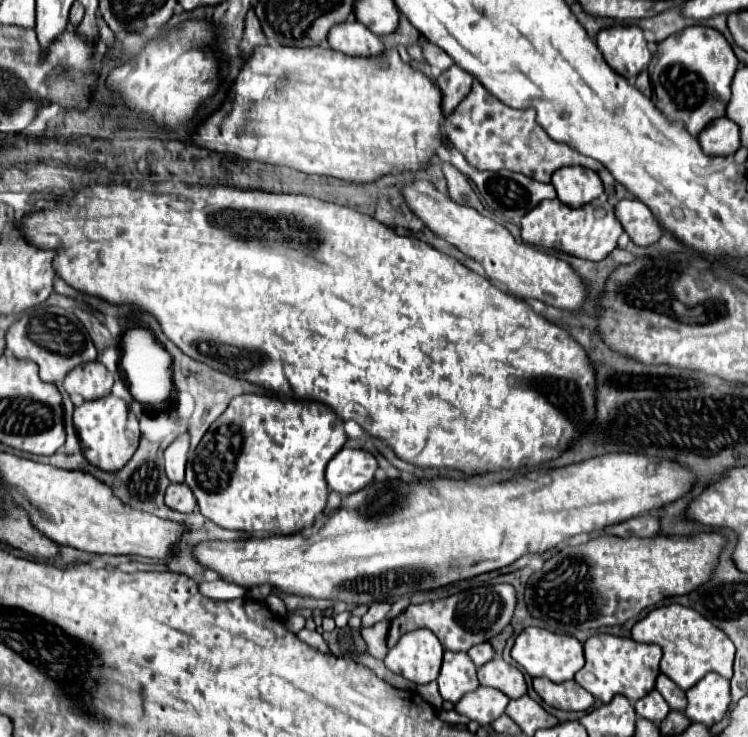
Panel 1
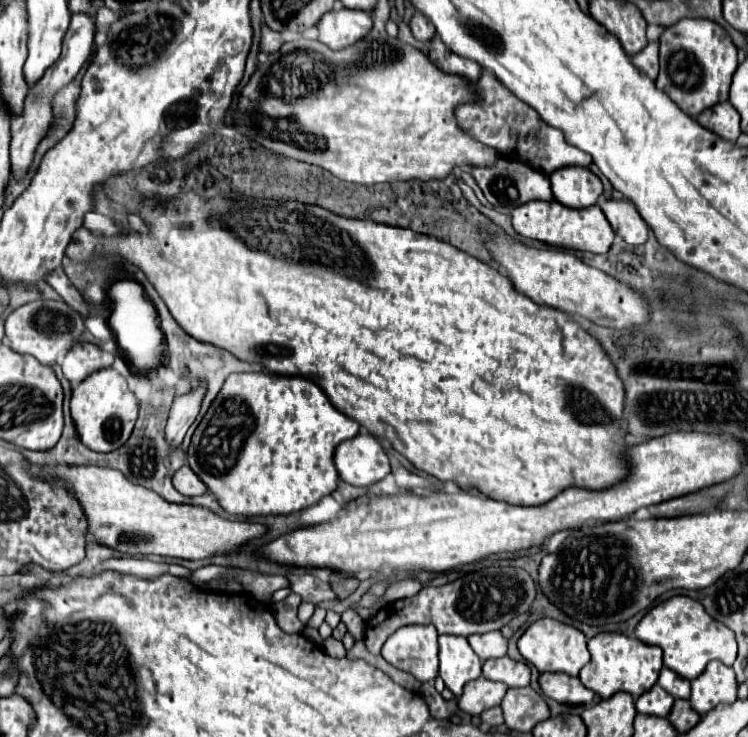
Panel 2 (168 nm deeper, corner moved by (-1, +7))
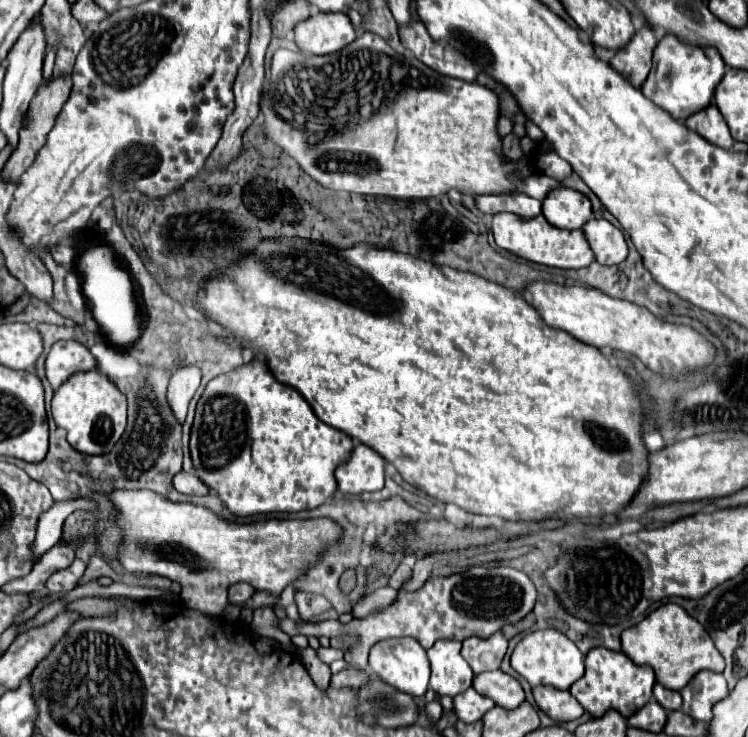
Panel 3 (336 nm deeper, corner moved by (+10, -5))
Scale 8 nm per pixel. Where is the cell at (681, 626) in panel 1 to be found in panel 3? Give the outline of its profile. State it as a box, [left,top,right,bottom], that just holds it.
[622,604,724,690]

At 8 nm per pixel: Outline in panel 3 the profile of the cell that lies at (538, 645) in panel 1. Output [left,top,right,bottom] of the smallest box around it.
[510,630,584,690]

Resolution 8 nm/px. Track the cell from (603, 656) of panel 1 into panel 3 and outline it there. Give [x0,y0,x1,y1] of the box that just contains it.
[570,648,654,718]

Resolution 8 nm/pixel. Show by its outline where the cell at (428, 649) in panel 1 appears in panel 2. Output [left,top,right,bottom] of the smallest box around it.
[381,624,437,682]

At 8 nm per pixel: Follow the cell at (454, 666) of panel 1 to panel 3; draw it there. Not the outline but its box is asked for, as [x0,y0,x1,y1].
[428,640,474,698]

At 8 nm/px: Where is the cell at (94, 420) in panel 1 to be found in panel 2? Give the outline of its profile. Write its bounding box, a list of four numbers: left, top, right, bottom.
[71,368,137,452]

